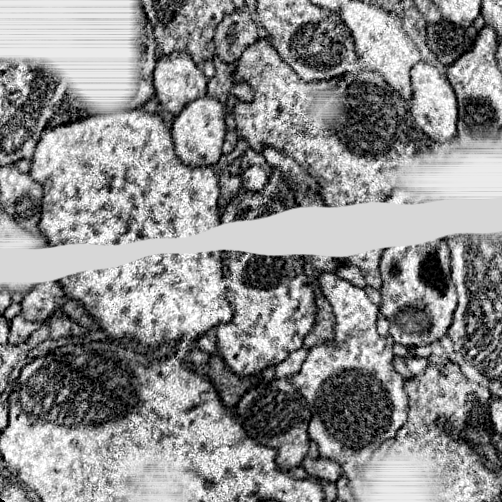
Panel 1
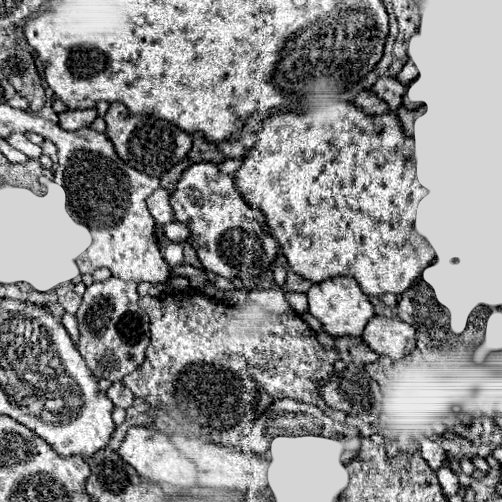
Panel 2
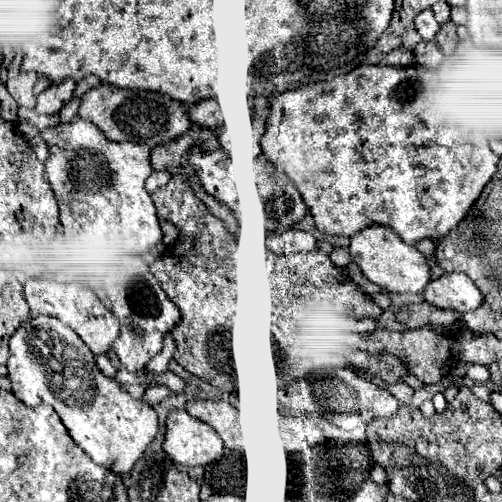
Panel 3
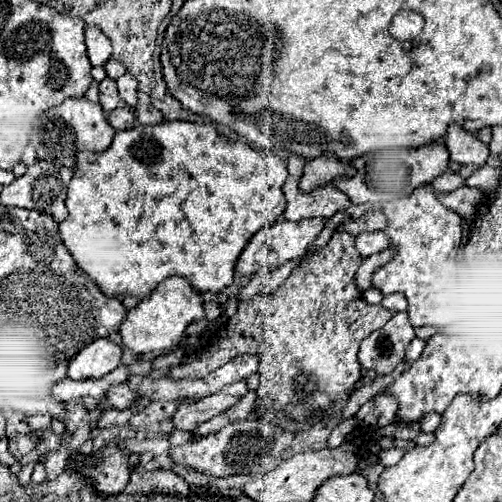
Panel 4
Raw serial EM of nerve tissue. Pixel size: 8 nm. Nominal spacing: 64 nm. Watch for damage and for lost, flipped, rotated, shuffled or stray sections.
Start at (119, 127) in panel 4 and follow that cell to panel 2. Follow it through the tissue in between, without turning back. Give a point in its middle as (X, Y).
(391, 91)

